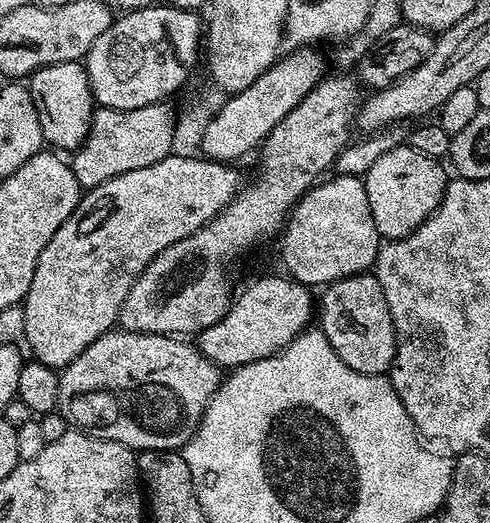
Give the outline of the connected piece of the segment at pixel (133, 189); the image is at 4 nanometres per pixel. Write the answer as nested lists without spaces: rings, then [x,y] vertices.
[[[172,154],[161,158],[161,162],[153,162],[153,166],[145,166],[145,170],[129,170],[129,174],[121,174],[117,178],[106,180],[104,184],[98,184],[96,188],[90,189],[80,199],[79,205],[73,210],[73,214],[69,214],[69,218],[60,226],[57,234],[53,234],[53,238],[49,238],[45,250],[41,250],[41,258],[37,258],[37,270],[33,274],[33,282],[29,286],[27,296],[22,303],[23,313],[25,314],[23,340],[25,344],[31,347],[31,352],[35,355],[32,357],[38,363],[56,370],[62,370],[68,364],[73,363],[90,344],[97,342],[97,338],[101,338],[105,333],[112,331],[116,327],[119,311],[133,286],[133,282],[142,274],[145,266],[149,266],[149,262],[153,262],[153,258],[157,258],[157,254],[161,254],[161,250],[165,250],[165,246],[173,246],[173,242],[181,242],[181,238],[189,238],[189,234],[204,228],[239,193],[241,179],[239,180],[239,172],[235,169],[235,166],[227,162],[206,159],[199,154],[194,155],[178,156],[178,154]]]

